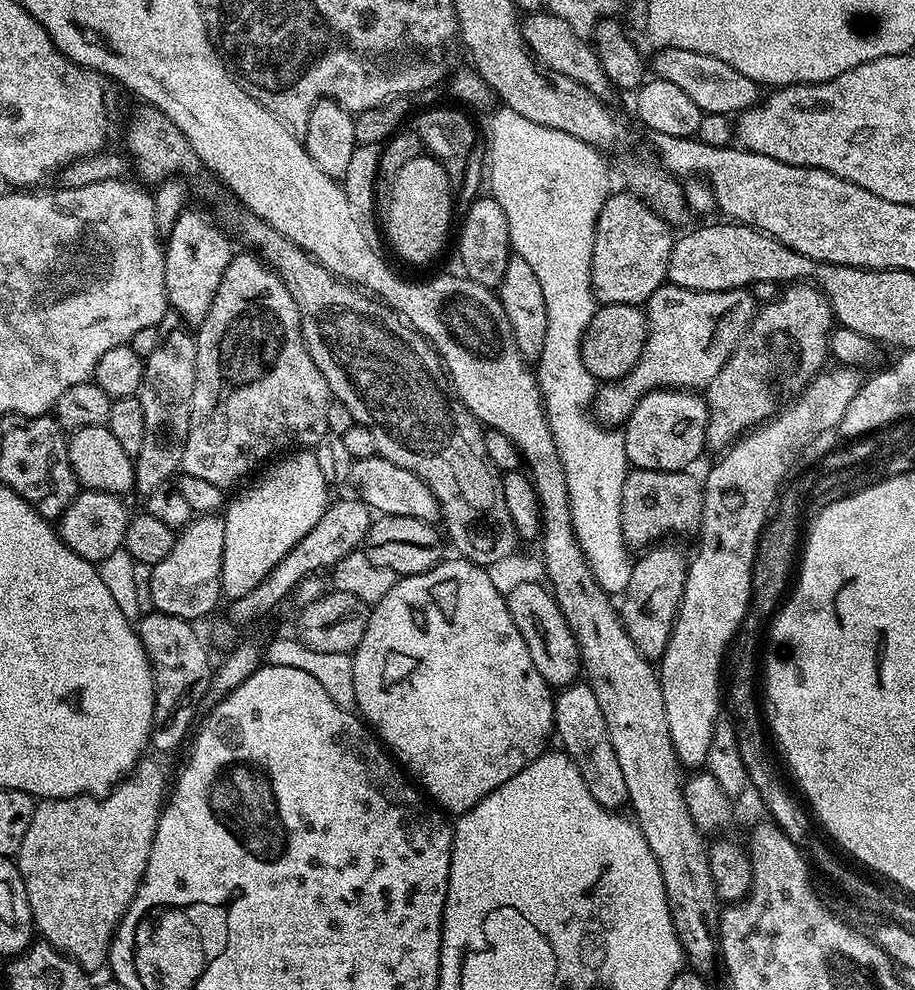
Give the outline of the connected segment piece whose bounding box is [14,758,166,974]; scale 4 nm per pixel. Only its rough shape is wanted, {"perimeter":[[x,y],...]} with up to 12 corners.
{"perimeter":[[141,759],[41,800],[14,859],[43,943],[95,974],[166,800]]}

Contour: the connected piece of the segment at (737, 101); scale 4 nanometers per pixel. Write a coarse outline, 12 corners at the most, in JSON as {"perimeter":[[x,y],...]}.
{"perimeter":[[657,47],[655,79],[674,82],[701,113],[739,114],[761,85],[698,50]]}

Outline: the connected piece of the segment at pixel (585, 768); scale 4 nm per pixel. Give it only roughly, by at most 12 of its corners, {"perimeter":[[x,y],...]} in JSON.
{"perimeter":[[594,690],[555,693],[559,747],[609,810],[628,804],[626,777]]}

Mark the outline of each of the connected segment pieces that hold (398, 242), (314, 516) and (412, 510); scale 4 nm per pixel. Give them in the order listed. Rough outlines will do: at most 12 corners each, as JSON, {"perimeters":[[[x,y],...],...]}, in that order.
{"perimeters":[[[427,154],[390,180],[382,232],[408,264],[444,248],[446,170]],[[299,449],[231,497],[220,586],[242,597],[317,525],[330,486]],[[379,454],[348,484],[380,516],[440,520],[438,498]]]}

